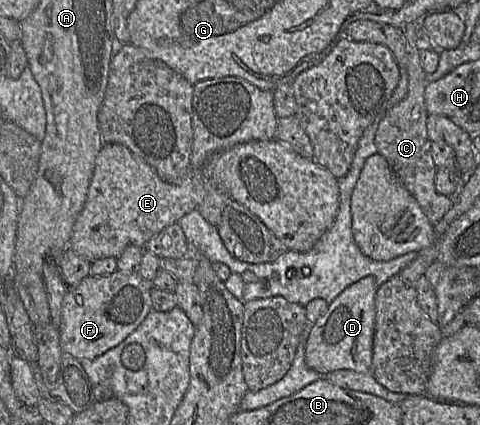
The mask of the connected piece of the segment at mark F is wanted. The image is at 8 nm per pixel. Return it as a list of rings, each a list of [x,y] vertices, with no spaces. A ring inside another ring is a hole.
[[[117,270],[110,275],[89,275],[74,289],[69,289],[63,298],[59,326],[63,353],[77,359],[94,359],[120,344],[153,309],[151,288],[139,274]]]

